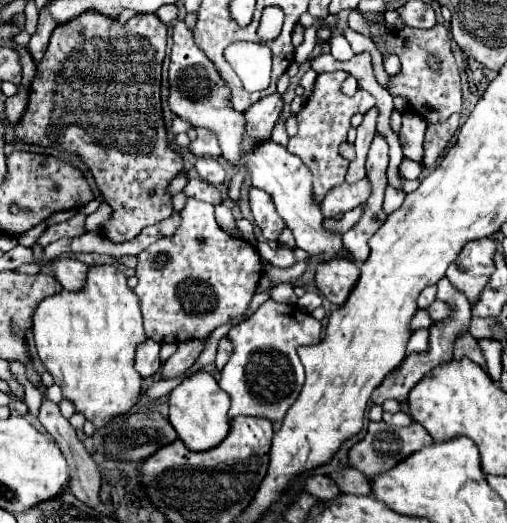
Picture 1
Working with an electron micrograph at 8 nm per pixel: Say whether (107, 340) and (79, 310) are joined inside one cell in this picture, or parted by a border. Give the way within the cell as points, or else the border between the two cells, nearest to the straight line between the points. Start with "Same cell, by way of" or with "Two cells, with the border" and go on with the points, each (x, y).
Same cell, by way of (92, 325)

